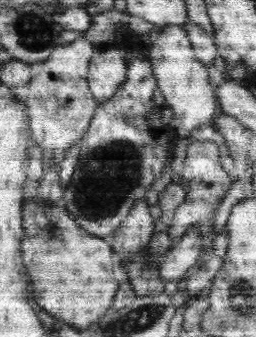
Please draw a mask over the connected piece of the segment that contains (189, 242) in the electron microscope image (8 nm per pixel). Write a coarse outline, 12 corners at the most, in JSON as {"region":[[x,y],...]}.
{"region":[[190,229],[157,266],[164,282],[186,278],[198,264],[202,241]]}

